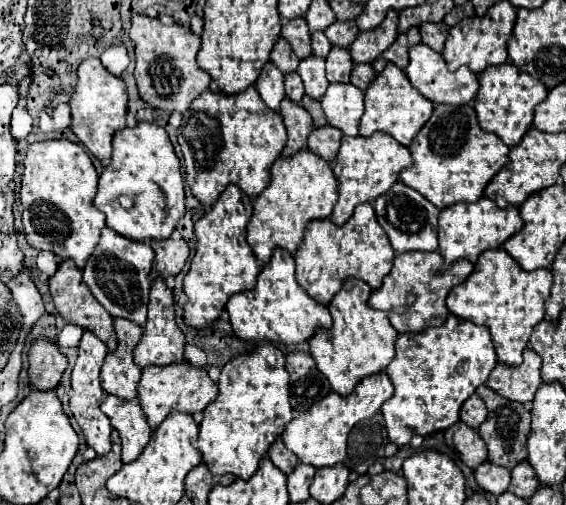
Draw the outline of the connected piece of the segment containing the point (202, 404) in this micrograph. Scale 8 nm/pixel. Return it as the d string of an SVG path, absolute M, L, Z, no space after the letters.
M181 362L181 364L173 364L167 368L161 366L151 366L143 370L141 382L139 382L139 390L137 390L137 400L141 404L141 410L147 418L147 424L151 426L151 430L157 430L157 426L171 414L171 412L187 412L187 414L195 414L195 412L203 412L219 394L217 384L209 378L207 370L203 368L193 368L189 362Z

